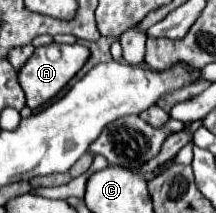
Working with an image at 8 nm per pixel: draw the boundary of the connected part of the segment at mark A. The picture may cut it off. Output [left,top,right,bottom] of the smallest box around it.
[19,43,91,109]

